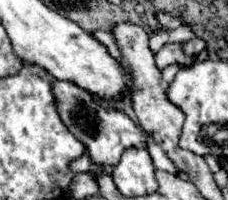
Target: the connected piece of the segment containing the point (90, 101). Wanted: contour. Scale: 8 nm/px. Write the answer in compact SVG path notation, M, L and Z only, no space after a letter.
M52 81L52 87L62 121L84 145L88 145L90 159L94 165L116 165L120 161L122 151L130 147L148 147L148 135L144 135L144 131L140 131L140 127L128 115L116 109L102 109L94 95L82 91L74 83Z

